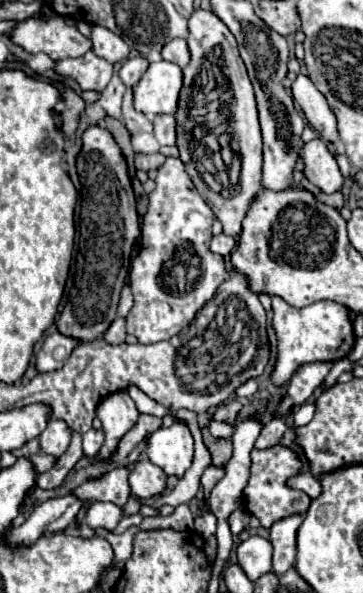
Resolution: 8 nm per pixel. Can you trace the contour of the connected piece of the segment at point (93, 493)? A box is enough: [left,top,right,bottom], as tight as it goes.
[71,467,131,507]

